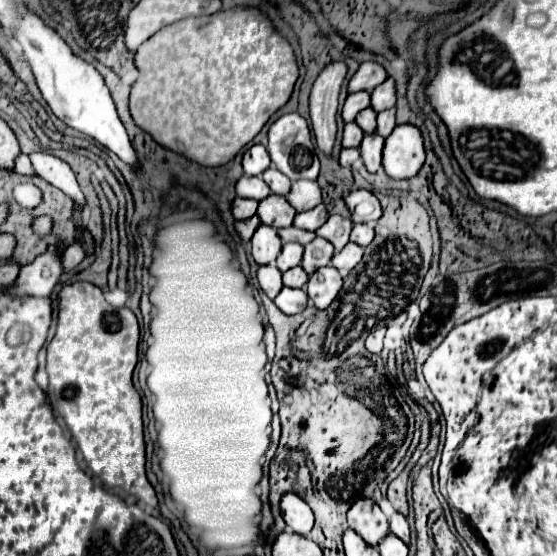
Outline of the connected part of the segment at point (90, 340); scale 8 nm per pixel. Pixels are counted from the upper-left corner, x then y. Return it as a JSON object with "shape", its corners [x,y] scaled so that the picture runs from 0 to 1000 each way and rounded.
{"shape":[[[120,509],[102,527],[102,595],[84,621],[84,671],[88,671],[88,725],[113,750],[124,768],[138,808],[149,815],[156,840],[174,854],[192,876],[214,879],[239,890],[250,905],[268,915],[282,912],[282,894],[275,876],[260,858],[260,793],[257,793],[257,757],[253,757],[253,714],[239,696],[235,674],[246,653],[246,617],[250,585],[246,570],[232,552],[199,552],[178,516],[167,509]]]}

